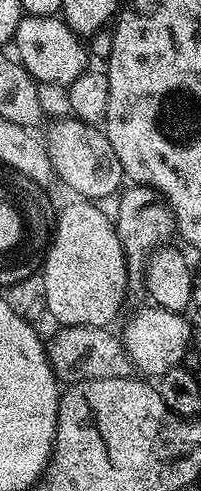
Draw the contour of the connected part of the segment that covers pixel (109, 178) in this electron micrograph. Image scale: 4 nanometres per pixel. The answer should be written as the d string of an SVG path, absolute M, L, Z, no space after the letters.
M66 117L49 129L46 146L59 182L80 194L77 196L88 201L101 201L121 190L126 179L121 162L103 130L95 124Z

